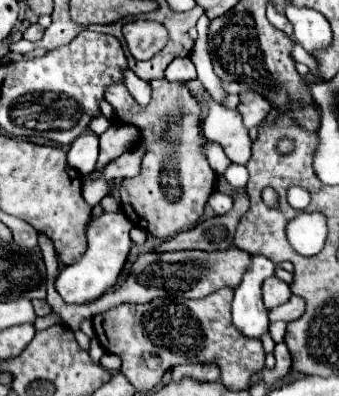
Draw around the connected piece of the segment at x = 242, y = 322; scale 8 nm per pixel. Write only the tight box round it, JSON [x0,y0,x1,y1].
[232,255,276,339]

